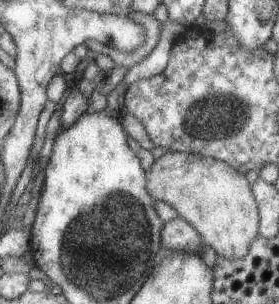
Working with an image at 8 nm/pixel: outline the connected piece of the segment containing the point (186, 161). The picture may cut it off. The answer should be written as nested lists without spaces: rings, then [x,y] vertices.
[[[169,151],[147,173],[147,190],[155,200],[170,204],[202,236],[217,256],[244,257],[259,232],[259,207],[247,177],[221,159]]]

